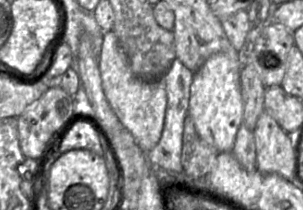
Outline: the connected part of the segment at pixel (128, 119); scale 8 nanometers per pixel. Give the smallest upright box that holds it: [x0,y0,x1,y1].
[99,30,167,154]

